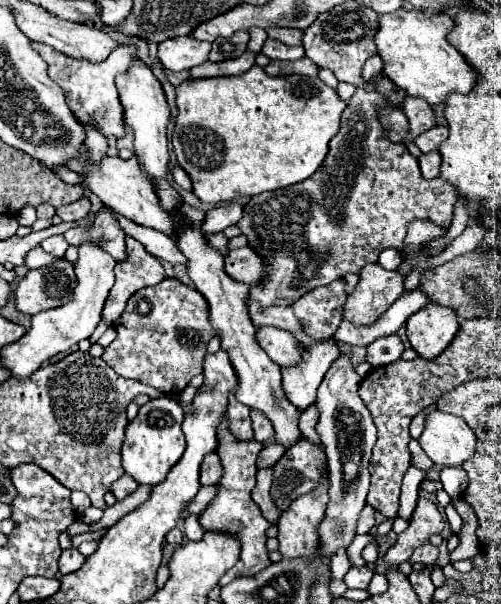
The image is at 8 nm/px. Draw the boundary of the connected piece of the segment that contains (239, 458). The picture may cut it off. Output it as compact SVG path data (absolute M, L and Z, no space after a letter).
M222 416L222 422L218 424L218 446L216 446L216 454L220 456L220 464L222 464L222 476L216 484L218 486L216 496L198 516L204 532L228 534L240 542L240 560L238 560L240 566L232 566L218 582L220 586L226 586L238 576L254 576L270 566L268 552L266 552L266 540L268 540L266 530L272 524L262 516L258 504L250 498L250 490L256 484L256 472L258 472L256 458L262 448L264 446L256 440L238 440L236 436L232 436L232 432L228 430L226 416Z

